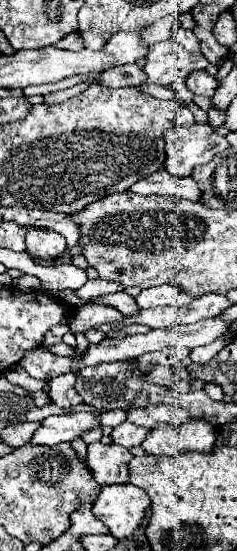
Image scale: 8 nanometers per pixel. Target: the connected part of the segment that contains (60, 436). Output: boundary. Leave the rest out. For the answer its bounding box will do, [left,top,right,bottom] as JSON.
[32,412,100,444]

